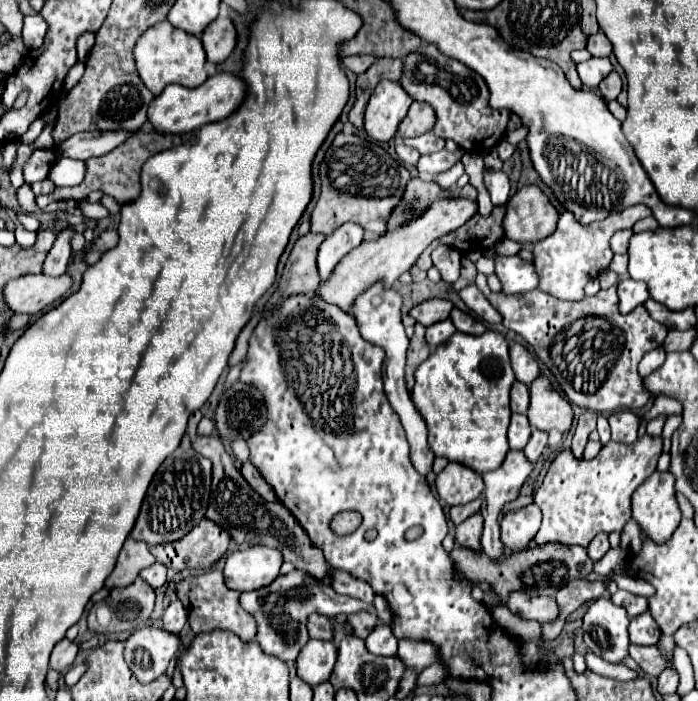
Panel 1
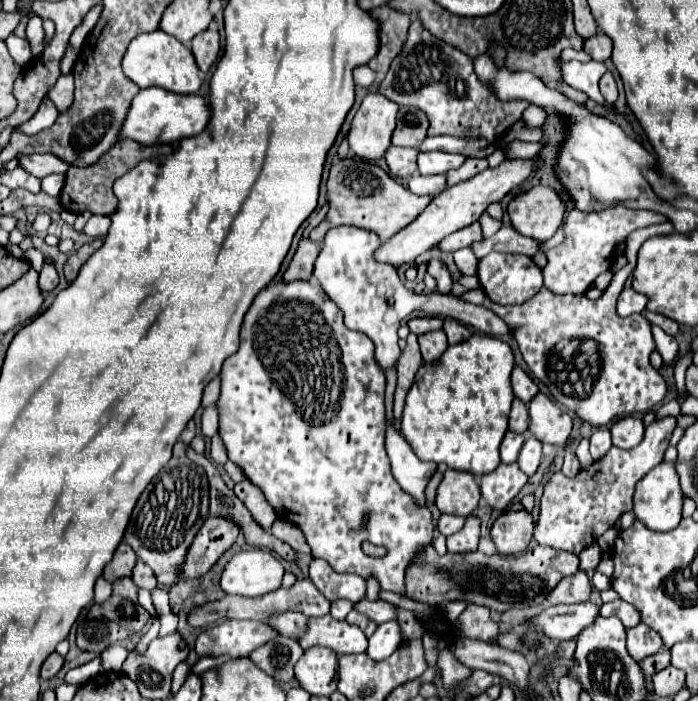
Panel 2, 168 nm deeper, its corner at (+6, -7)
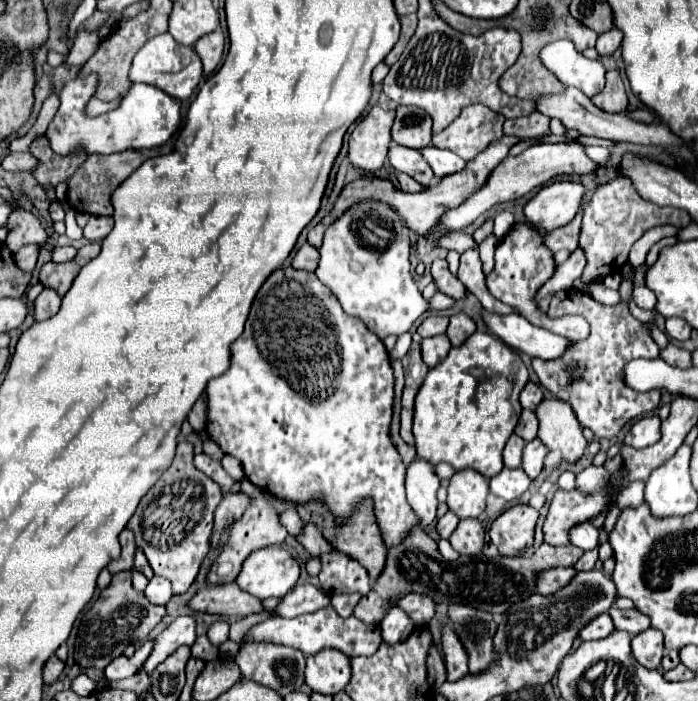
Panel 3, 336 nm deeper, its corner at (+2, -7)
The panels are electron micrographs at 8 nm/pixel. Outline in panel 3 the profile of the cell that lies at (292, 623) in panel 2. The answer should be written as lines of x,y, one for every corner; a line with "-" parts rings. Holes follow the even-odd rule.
215,584
201,588
189,602
193,610
209,612
209,614
235,614
235,616
251,616
267,612
263,602
241,588
237,584

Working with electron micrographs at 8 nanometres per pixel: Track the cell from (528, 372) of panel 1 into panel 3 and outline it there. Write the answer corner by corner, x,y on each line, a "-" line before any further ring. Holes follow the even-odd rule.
527,382
525,384
525,388
521,390
521,406
523,408
529,408
529,410
535,410
537,408
537,404
543,400
543,392
541,392
541,388
535,384
535,382

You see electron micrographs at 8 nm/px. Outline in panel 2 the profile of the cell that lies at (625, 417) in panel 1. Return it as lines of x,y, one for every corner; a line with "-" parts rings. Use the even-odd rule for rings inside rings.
623,416
611,424
613,444
623,450
635,448
643,440
643,434
645,434
645,424
641,416

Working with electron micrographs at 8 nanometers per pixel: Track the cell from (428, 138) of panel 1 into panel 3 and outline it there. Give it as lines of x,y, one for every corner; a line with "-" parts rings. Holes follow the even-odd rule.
467,106
447,130
433,136
433,146
449,148
469,162
503,136
503,122
505,118
487,106

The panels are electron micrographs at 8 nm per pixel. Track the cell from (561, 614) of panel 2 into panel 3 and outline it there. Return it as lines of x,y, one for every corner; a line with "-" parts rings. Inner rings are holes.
599,614
599,616
595,616
595,618
579,632
579,638
581,638
581,640
597,640
597,638
607,636
613,628
615,628
615,626
613,626
613,622
611,622
611,616
609,616
609,614

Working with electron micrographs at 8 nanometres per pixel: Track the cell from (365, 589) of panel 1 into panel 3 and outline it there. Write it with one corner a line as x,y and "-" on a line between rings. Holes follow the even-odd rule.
329,552
321,556
319,582
323,592
327,592
329,596
349,594
349,592
367,594
371,590
371,580
365,568
361,568
357,560
341,552

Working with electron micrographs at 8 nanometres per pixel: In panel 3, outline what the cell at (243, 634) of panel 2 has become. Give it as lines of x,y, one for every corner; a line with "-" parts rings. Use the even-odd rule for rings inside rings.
327,606
319,612
313,614
303,614
297,618
267,618
261,624
255,624
243,638
243,644
247,642
269,642
269,644
283,644
283,646
291,646
301,650
305,656
313,656
323,648
337,648
341,650
345,656
353,658
353,656
371,656
377,652
379,644
381,644
381,634
379,634
379,626
369,626
361,620
357,620
355,616
349,618
341,618
333,606

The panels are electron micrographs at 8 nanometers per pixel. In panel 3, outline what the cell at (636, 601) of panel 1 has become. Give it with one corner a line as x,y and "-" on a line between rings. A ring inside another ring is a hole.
615,606
609,608
609,616
613,618
613,624
617,630
627,630
629,634
639,634
649,628
649,616
637,612
637,610
619,610

